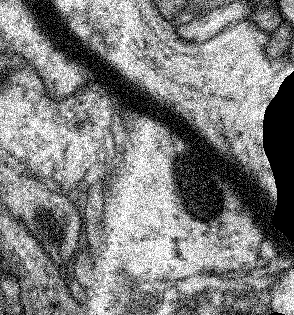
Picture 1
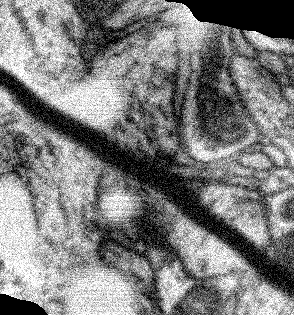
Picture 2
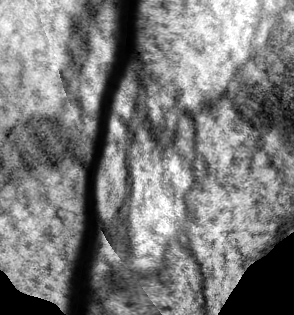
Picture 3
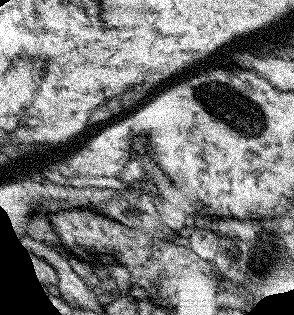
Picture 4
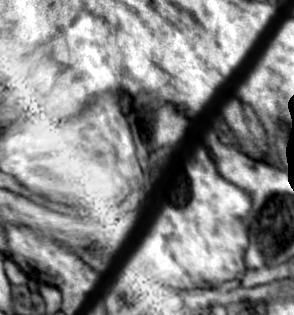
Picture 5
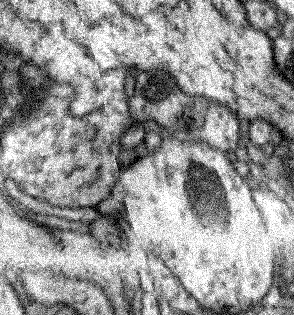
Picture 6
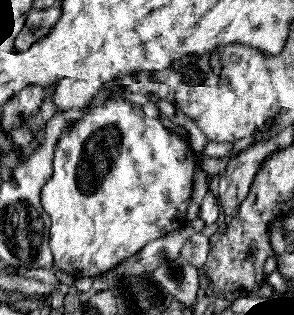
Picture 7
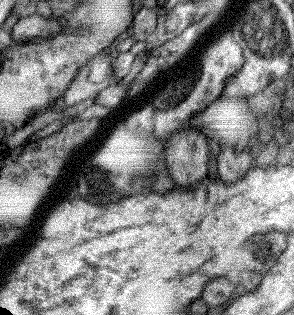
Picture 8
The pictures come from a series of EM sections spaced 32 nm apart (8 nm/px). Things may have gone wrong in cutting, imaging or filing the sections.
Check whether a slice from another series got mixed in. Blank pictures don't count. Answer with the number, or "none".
3

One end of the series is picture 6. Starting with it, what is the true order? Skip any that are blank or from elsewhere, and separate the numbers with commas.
6, 8, 7, 4, 5, 1, 2

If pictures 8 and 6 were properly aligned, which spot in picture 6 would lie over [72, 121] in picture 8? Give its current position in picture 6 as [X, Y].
[58, 210]

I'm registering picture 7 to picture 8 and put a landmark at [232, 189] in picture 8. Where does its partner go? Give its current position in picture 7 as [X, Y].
[28, 76]

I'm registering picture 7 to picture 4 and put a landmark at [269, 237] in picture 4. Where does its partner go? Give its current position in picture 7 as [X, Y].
[121, 282]

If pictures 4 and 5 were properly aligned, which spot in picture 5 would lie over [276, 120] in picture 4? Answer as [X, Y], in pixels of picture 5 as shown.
[199, 200]

